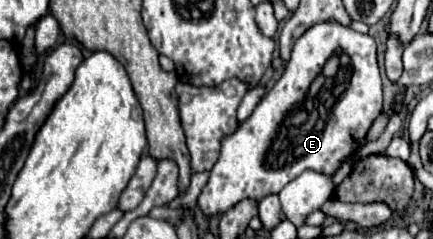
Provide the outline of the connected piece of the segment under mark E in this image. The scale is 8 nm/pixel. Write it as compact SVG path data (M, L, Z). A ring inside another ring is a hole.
M318 23L310 27L292 49L292 57L278 83L262 97L248 121L240 123L238 131L224 137L222 151L216 165L210 171L210 179L200 193L198 205L206 215L224 213L234 207L242 197L254 197L260 201L270 193L280 193L280 189L290 183L304 169L314 169L322 173L336 173L340 161L348 157L356 143L358 147L366 141L366 133L374 119L382 113L382 79L376 59L376 41L370 35L362 35L340 23ZM328 61L336 63L336 73L326 73Z

